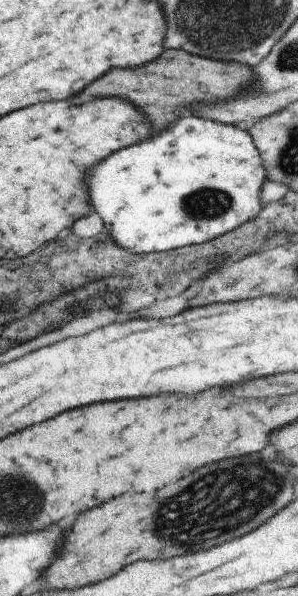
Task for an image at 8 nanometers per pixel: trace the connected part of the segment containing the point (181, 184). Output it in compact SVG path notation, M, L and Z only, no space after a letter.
M186 115L186 117L182 116L182 119L176 125L172 125L170 129L166 129L162 133L158 132L158 135L154 135L148 141L142 141L138 145L132 145L132 147L126 147L122 151L116 151L114 155L110 155L102 163L98 163L88 173L88 179L86 179L88 195L90 195L90 203L92 203L92 211L96 211L96 215L100 215L100 219L104 221L104 227L108 227L110 237L120 247L124 247L128 251L136 251L136 253L173 250L174 248L182 247L182 245L189 246L190 244L207 242L230 230L236 230L243 223L253 220L263 208L263 203L261 202L261 187L264 182L265 167L248 130L238 128L234 124L223 124L222 122L215 122L214 120L194 115L192 117L190 115Z

